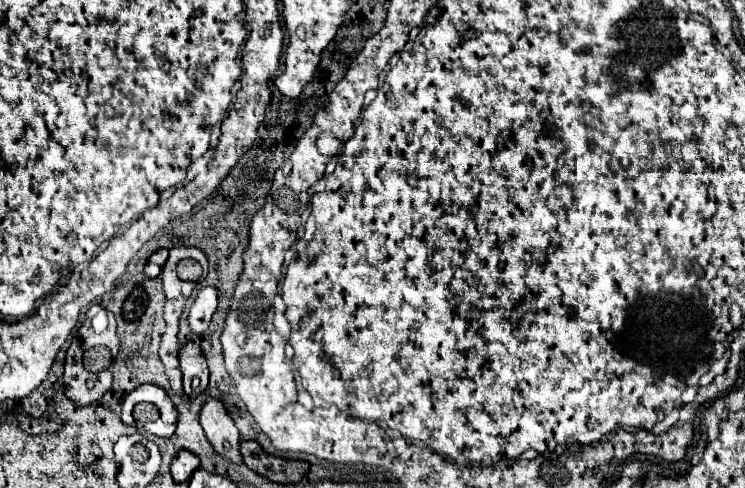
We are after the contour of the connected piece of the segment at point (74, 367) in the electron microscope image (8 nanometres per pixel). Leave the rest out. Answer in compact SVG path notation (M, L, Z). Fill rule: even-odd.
M68 362L64 380L66 380L66 396L76 404L86 406L98 402L110 390L112 372L110 370L88 372L82 362L72 362L72 364Z

